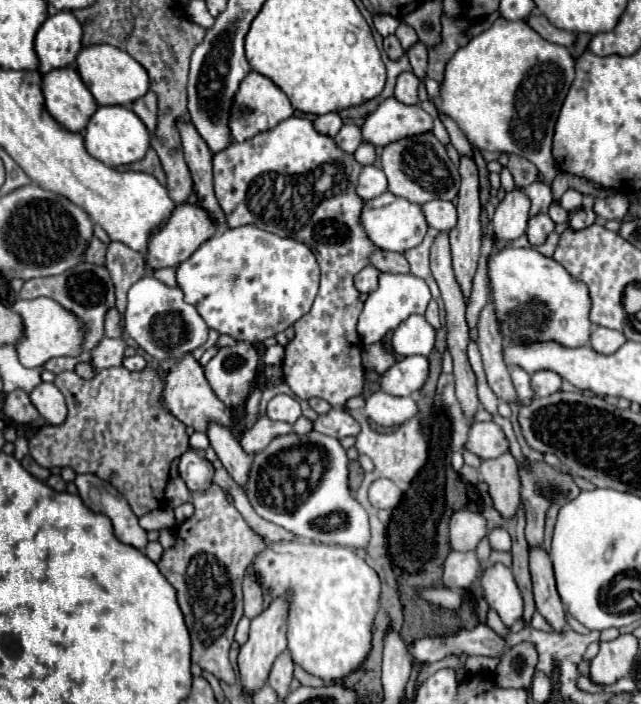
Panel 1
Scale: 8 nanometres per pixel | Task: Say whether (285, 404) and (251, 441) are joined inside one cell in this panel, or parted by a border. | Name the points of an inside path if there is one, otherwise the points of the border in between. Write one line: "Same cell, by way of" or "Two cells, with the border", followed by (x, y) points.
Two cells, with the border (265, 414), (269, 419), (272, 419), (273, 421), (290, 423), (292, 426)

